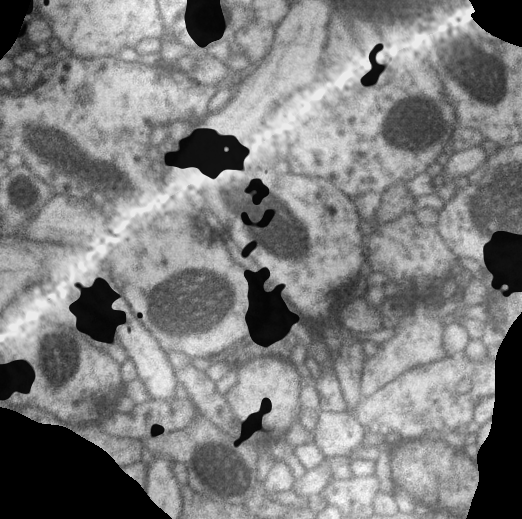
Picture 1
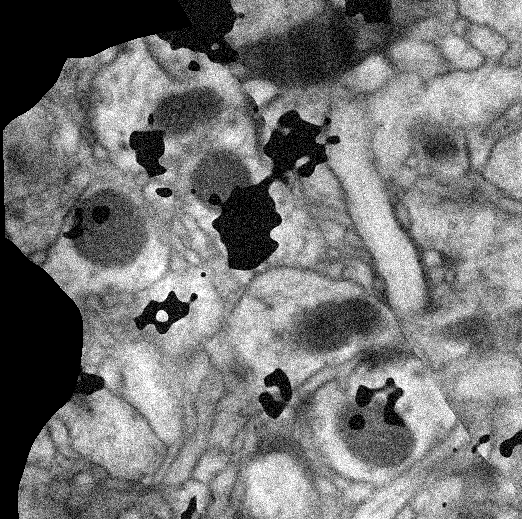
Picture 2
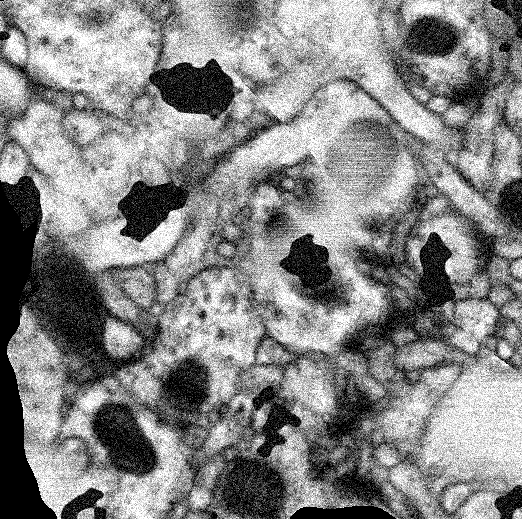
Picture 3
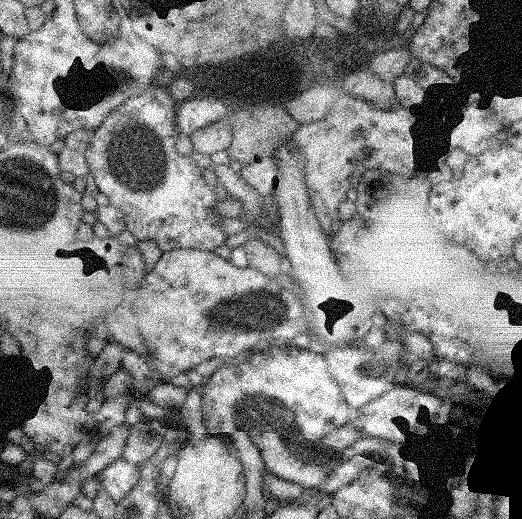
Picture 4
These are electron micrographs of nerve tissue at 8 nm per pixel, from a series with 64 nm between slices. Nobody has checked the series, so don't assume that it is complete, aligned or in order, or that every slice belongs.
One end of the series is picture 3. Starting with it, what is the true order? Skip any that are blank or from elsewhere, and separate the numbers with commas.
3, 1, 2, 4

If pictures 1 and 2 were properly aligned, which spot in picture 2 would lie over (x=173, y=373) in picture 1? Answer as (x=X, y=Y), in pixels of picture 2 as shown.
(x=362, y=502)

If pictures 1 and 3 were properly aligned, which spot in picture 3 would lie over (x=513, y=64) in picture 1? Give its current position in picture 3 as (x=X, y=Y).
(x=113, y=478)

